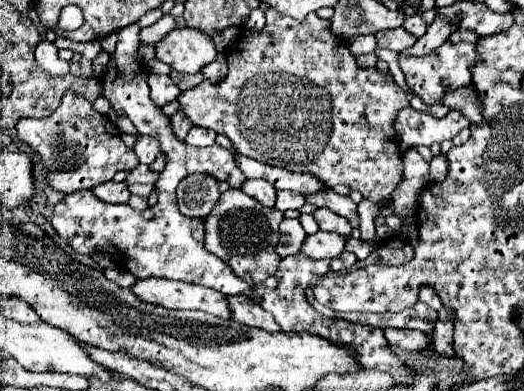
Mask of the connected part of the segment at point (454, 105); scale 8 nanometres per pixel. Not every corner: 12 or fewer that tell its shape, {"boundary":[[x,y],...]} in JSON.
{"boundary":[[472,85],[450,89],[442,105],[460,111],[472,125],[484,121],[480,97]]}

